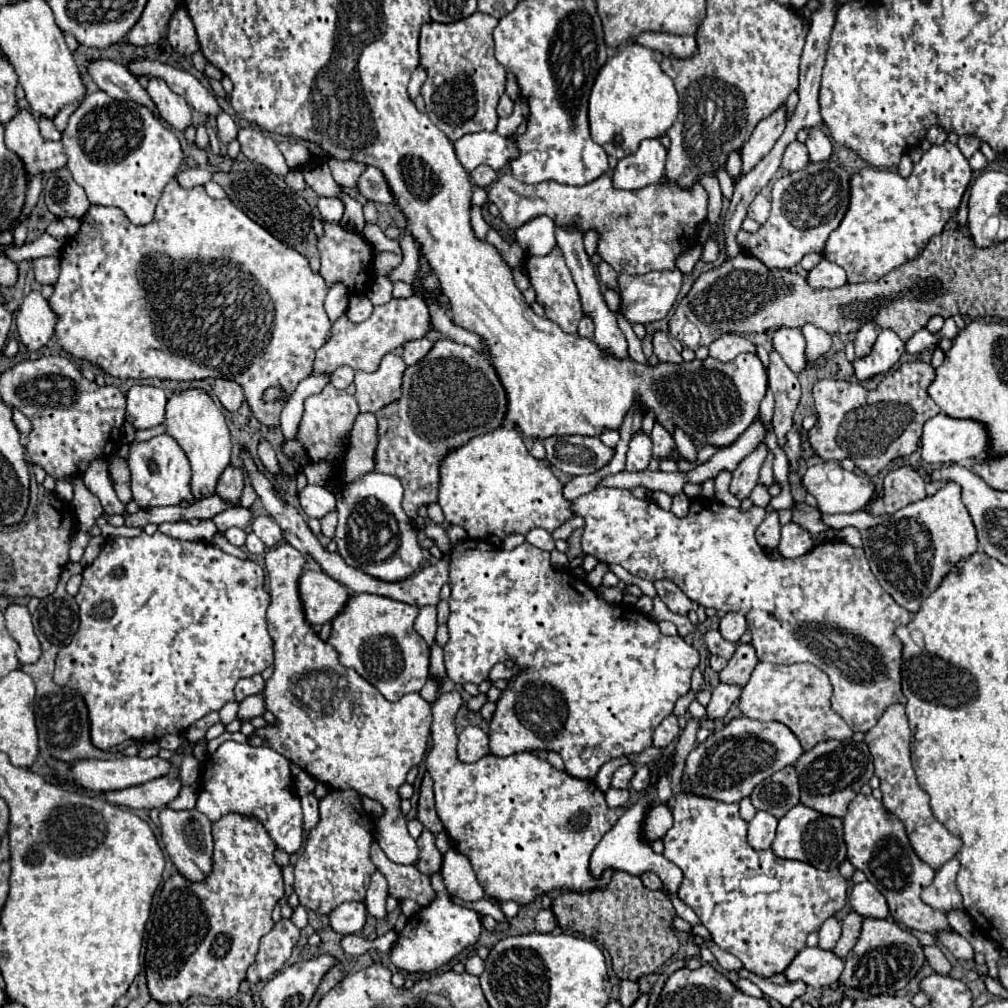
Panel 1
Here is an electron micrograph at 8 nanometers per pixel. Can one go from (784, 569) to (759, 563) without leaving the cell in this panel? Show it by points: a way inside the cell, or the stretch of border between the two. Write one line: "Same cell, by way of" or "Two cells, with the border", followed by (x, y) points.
Same cell, by way of (772, 571)

